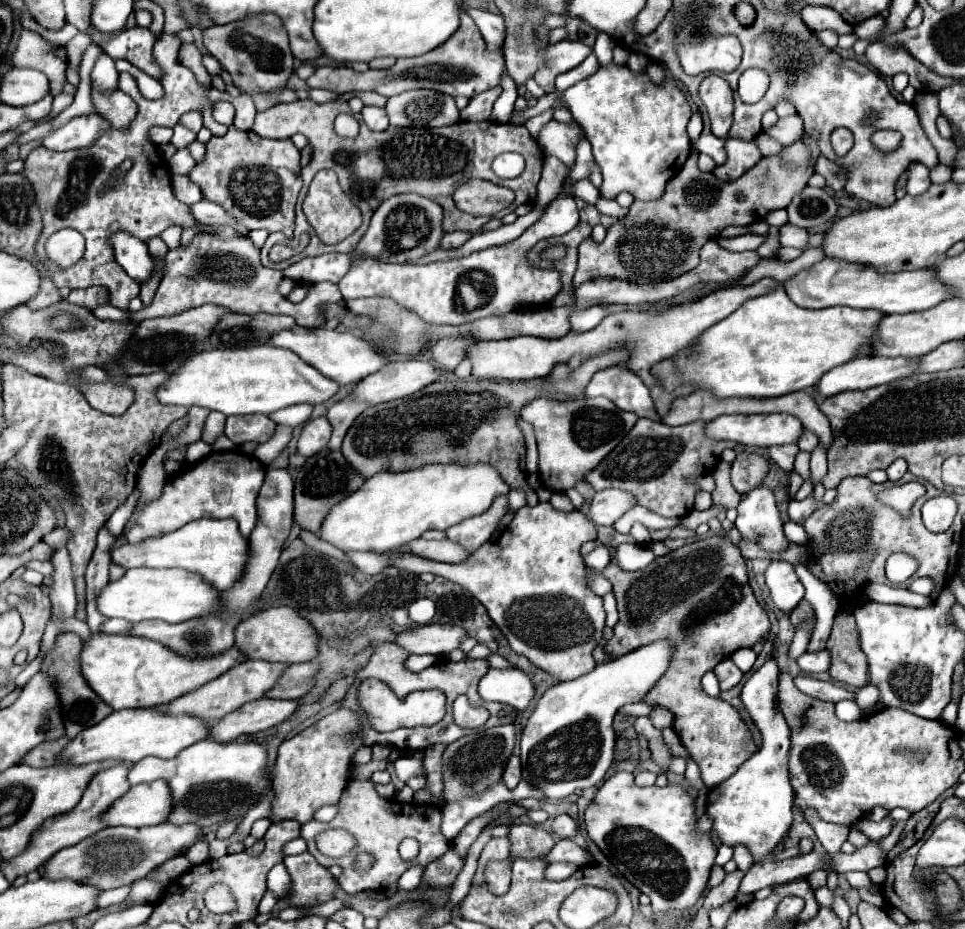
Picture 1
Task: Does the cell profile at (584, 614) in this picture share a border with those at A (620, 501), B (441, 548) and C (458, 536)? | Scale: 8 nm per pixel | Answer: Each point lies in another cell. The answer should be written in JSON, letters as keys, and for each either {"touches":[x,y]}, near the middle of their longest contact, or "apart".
{"A":{"touches":[589,519]},"B":{"touches":[434,560]},"C":{"touches":[480,546]}}

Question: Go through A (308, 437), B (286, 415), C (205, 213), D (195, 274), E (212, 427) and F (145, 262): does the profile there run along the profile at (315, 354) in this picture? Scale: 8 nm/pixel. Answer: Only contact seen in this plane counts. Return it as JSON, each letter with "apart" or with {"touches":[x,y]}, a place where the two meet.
{"A":"apart","B":"apart","C":"apart","D":{"touches":[309,327]},"E":"apart","F":"apart"}

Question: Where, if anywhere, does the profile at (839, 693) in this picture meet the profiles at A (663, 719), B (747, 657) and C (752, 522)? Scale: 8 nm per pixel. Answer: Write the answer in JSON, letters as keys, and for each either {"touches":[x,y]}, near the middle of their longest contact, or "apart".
{"A":"apart","B":"apart","C":"apart"}

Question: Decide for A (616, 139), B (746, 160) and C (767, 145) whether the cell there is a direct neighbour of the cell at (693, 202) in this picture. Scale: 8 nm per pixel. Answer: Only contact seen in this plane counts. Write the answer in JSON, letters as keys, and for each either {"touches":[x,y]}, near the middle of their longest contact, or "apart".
{"A":{"touches":[666,184]},"B":{"touches":[739,177]},"C":{"touches":[774,154]}}

